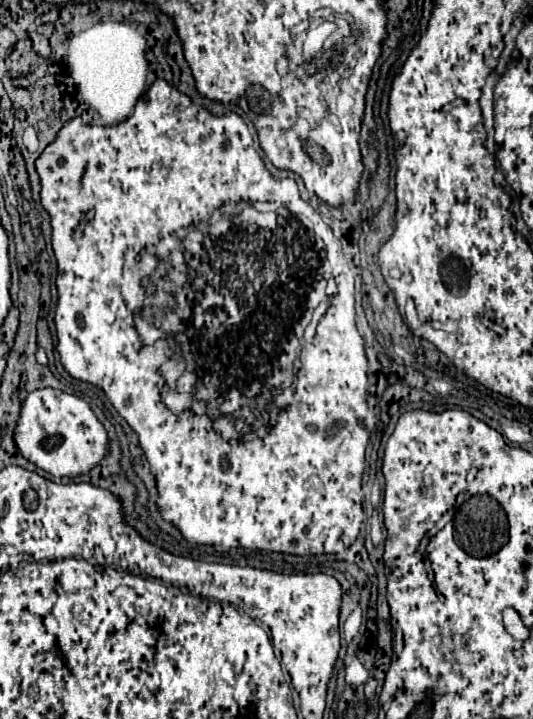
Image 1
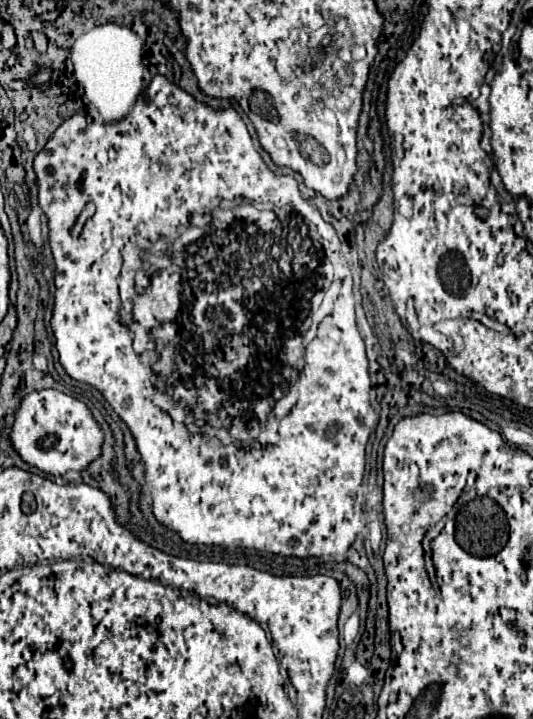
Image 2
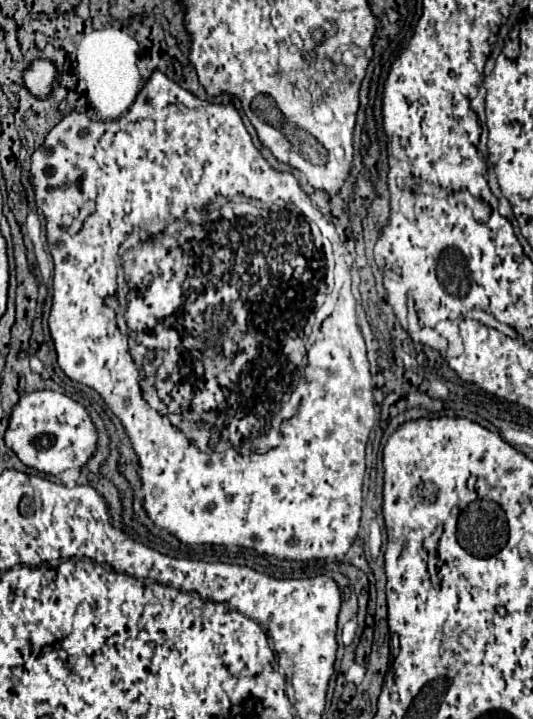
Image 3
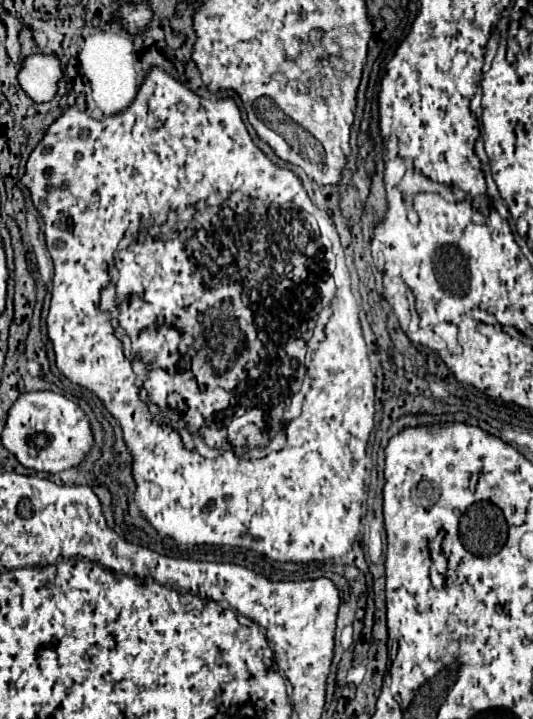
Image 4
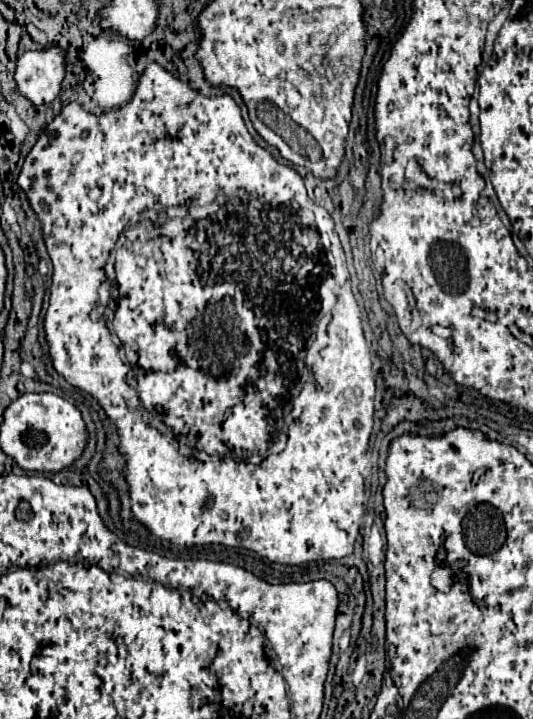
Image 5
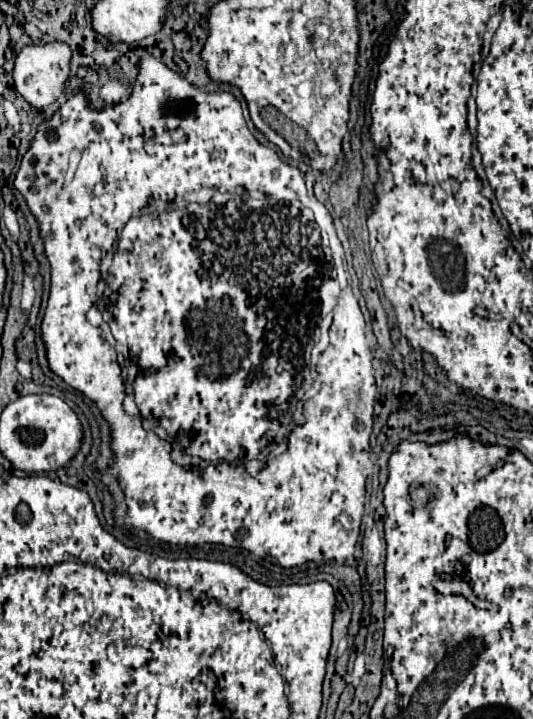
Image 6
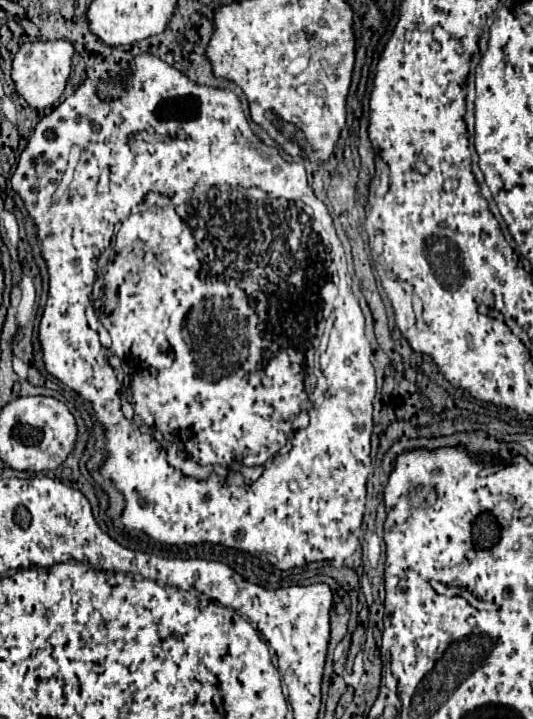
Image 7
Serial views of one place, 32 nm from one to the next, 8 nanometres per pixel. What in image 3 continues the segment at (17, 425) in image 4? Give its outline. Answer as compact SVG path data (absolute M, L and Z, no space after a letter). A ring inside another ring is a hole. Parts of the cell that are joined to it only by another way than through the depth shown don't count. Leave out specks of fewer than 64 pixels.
M38 390L18 400L4 440L26 466L58 476L68 468L80 470L96 454L98 430L80 402L54 390Z

